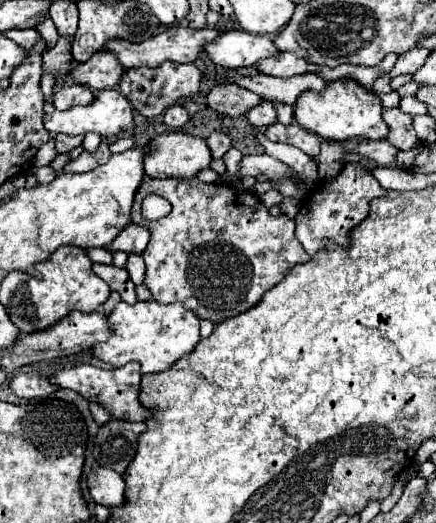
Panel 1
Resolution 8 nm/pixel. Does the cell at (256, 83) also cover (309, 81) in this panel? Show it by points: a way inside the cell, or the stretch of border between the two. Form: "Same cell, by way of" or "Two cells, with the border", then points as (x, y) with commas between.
Same cell, by way of (256, 87)

